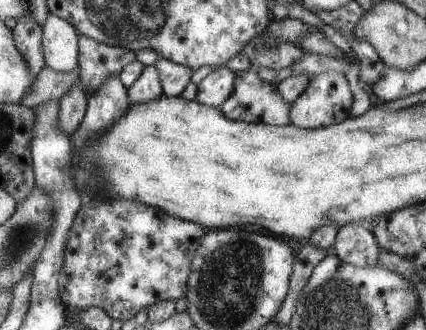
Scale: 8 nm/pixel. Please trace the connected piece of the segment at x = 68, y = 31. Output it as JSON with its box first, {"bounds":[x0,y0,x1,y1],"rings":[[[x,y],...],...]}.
{"bounds":[41,16,78,72],"rings":[[[53,16],[45,18],[41,25],[41,54],[44,66],[55,72],[69,72],[77,69],[78,32],[69,22]]]}

